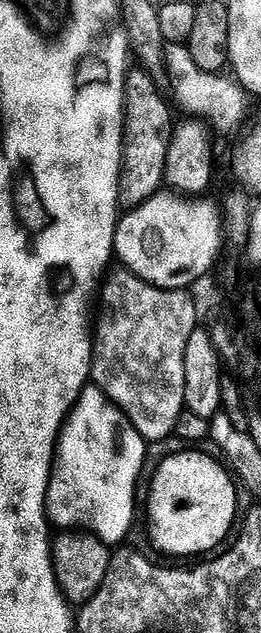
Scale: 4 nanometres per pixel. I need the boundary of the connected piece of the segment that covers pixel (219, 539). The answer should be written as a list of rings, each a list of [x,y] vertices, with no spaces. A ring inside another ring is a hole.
[[[177,452],[158,466],[149,484],[149,536],[159,551],[196,558],[230,539],[239,520],[237,488],[230,469],[217,460],[201,452]]]

